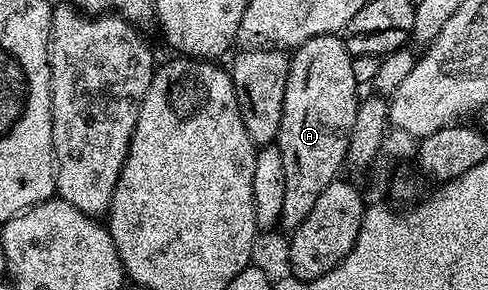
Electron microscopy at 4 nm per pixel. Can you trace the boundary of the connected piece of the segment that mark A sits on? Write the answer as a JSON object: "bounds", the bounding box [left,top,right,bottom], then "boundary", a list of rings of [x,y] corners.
{"bounds":[275,33,359,232],"boundary":[[[340,33],[315,36],[292,51],[289,60],[289,75],[287,76],[287,92],[283,96],[283,120],[279,124],[279,136],[275,143],[279,148],[279,152],[283,152],[285,187],[283,188],[283,212],[281,213],[280,225],[282,227],[286,226],[286,231],[292,232],[296,230],[299,224],[303,224],[303,220],[307,220],[307,215],[310,214],[311,208],[315,208],[315,200],[319,200],[319,195],[323,193],[323,188],[327,188],[327,184],[334,182],[338,175],[340,175],[337,173],[340,172],[341,166],[344,167],[346,165],[345,157],[347,156],[347,148],[349,147],[351,124],[355,124],[355,112],[357,111],[359,101],[359,87],[355,80],[355,71],[351,69],[353,59],[354,56],[351,52],[347,52],[347,44]]]}

